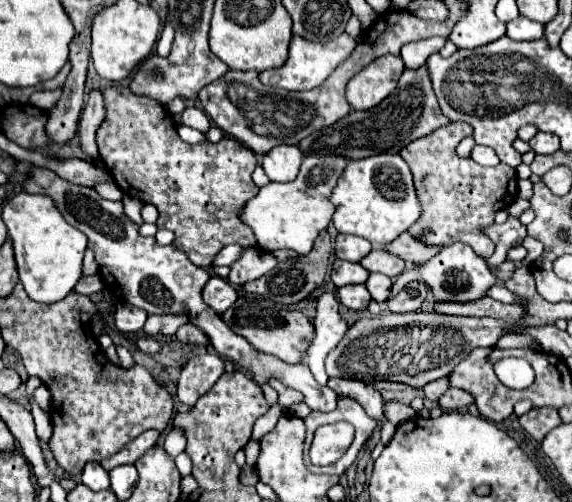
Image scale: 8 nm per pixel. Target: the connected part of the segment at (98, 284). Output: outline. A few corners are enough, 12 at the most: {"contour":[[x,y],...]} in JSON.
{"contour":[[100,274],[82,277],[73,291],[90,296],[105,286]]}

